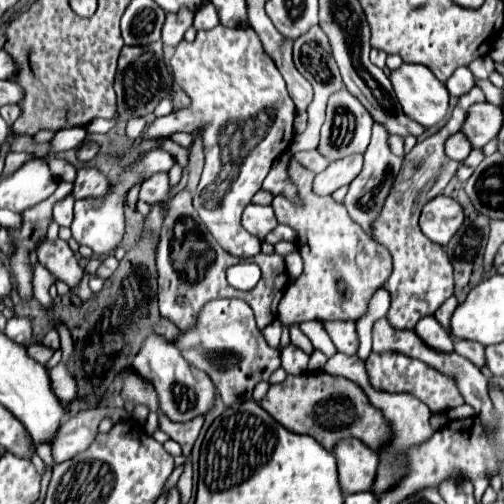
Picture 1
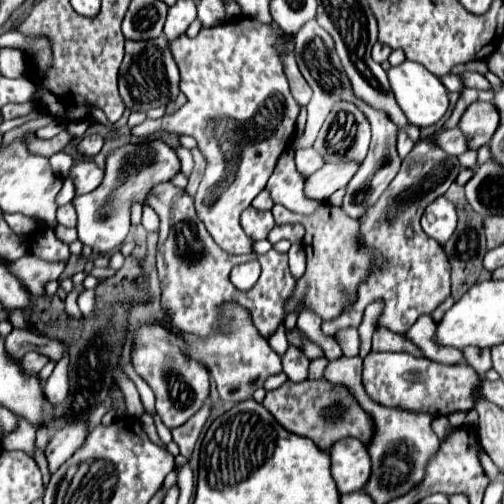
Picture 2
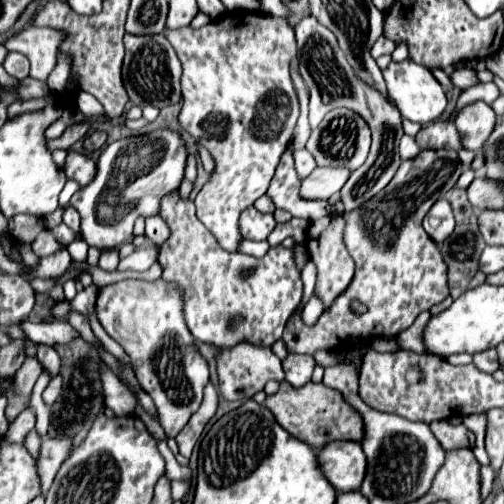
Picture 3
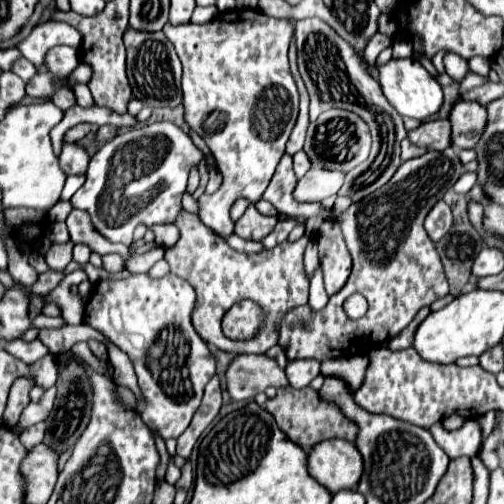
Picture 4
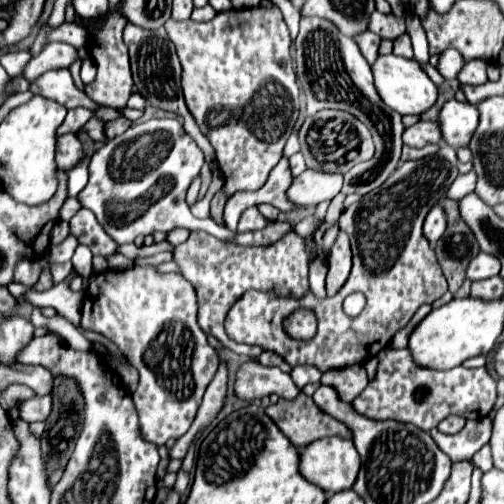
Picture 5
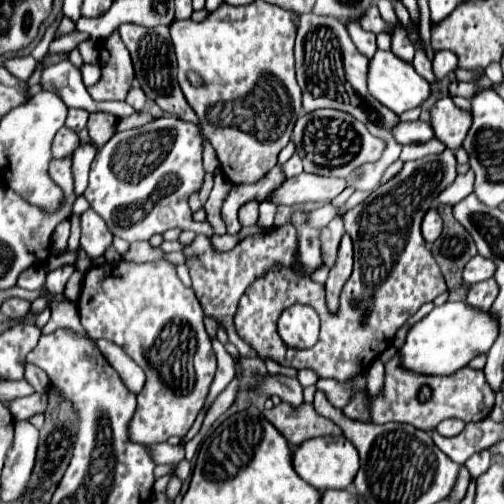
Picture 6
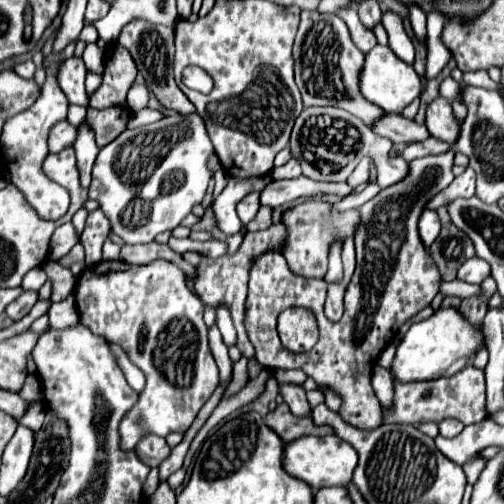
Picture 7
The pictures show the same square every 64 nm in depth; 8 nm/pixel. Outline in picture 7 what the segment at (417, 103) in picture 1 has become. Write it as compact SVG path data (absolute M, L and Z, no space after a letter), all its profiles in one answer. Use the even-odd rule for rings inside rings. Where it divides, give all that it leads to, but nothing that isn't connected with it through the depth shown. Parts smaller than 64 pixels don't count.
M376 46L372 52L366 54L366 62L360 74L360 90L368 100L372 100L376 106L384 108L386 112L400 114L406 106L410 106L416 98L422 94L422 78L414 72L414 68L406 62L402 62L388 46Z

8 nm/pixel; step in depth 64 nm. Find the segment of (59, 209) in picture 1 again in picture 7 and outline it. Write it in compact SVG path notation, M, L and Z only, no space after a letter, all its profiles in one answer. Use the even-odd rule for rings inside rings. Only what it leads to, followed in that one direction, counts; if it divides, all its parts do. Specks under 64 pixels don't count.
M100 210L90 212L86 218L84 232L80 236L80 242L86 250L86 266L98 264L102 260L102 244L108 238L108 234L110 234L108 218Z

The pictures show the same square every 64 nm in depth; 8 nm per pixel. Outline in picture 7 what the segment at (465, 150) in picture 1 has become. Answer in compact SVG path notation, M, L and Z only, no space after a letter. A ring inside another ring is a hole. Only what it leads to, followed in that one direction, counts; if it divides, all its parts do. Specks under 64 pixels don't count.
M388 114L384 120L376 122L376 128L372 128L376 134L390 138L394 144L408 144L408 142L422 142L430 136L428 128L424 124L418 124L414 120L408 120L400 114Z

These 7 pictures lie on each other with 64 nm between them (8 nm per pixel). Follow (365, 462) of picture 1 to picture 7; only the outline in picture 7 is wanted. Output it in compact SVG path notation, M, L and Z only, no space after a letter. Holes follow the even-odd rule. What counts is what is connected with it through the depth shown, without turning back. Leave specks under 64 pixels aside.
M336 434L330 436L302 436L300 440L294 440L284 450L284 468L294 476L304 480L312 490L320 490L326 486L346 486L352 482L352 474L358 466L358 454L356 450L346 444Z

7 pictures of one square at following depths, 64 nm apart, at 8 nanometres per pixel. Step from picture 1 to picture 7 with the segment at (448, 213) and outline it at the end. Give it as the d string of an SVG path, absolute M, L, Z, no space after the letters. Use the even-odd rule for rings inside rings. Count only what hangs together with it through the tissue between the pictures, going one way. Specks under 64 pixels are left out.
M424 210L422 216L420 216L420 222L418 222L418 230L420 230L420 238L426 246L430 246L438 234L440 234L440 220L438 220L438 214L436 210Z

